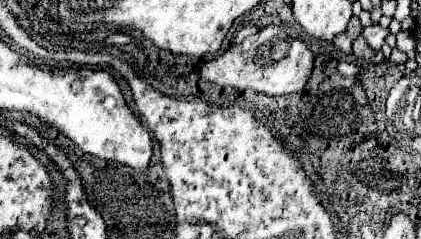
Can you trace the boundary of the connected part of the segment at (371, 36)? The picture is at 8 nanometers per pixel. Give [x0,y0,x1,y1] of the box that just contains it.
[362,24,388,50]

